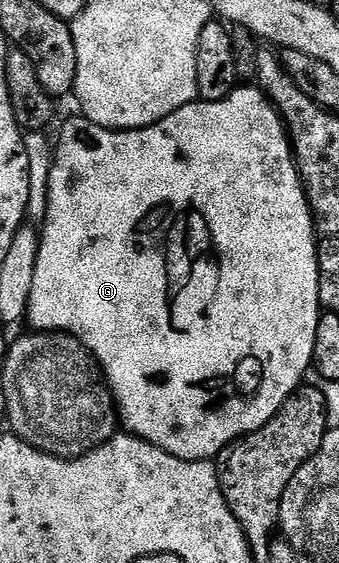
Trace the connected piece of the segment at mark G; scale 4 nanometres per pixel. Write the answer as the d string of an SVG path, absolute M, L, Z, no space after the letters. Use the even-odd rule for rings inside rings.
M240 85L222 101L187 103L182 109L170 113L162 121L149 127L139 127L133 131L110 131L107 127L100 127L83 117L68 119L60 127L60 140L54 143L54 155L55 151L56 160L53 161L53 167L48 171L48 208L44 211L44 231L42 227L39 232L40 252L38 253L38 265L34 269L34 289L30 289L30 305L28 306L26 323L29 323L32 326L29 328L36 333L58 331L70 334L96 358L97 363L102 365L104 378L118 408L119 422L123 426L125 423L128 426L125 428L136 438L145 439L147 443L153 443L155 447L161 447L163 451L179 459L215 460L221 449L227 447L228 444L236 442L243 435L250 434L251 431L257 431L259 427L265 427L278 413L281 405L296 392L297 387L305 382L304 374L309 374L312 366L314 333L318 333L318 321L322 314L320 256L312 208L308 205L308 196L304 194L304 186L300 184L300 174L296 171L296 160L292 153L292 144L288 138L284 120L280 118L276 108L265 97L259 86Z

